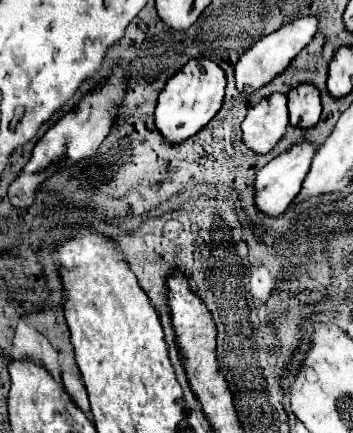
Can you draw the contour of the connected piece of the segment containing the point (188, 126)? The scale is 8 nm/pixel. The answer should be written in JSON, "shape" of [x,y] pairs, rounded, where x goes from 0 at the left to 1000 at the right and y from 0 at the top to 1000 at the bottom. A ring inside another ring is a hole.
{"shape":[[[538,136],[510,159],[510,169],[476,182],[465,210],[448,224],[448,242],[436,256],[436,284],[453,312],[465,316],[465,326],[482,335],[521,330],[521,321],[538,321],[567,298],[578,298],[589,279],[629,247],[635,201],[640,201],[640,173],[612,145],[601,145],[595,136]]]}

